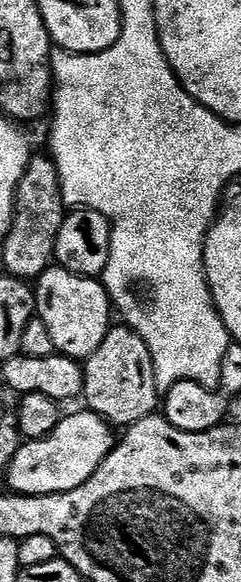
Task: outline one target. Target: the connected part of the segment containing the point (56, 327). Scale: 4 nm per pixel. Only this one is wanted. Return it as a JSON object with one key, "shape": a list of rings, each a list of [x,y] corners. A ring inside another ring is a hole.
{"shape":[[[52,266],[46,268],[34,281],[35,311],[45,322],[49,334],[53,334],[53,346],[60,356],[71,356],[80,362],[86,361],[105,342],[113,327],[113,305],[107,289],[98,279],[78,276],[69,270]]]}

